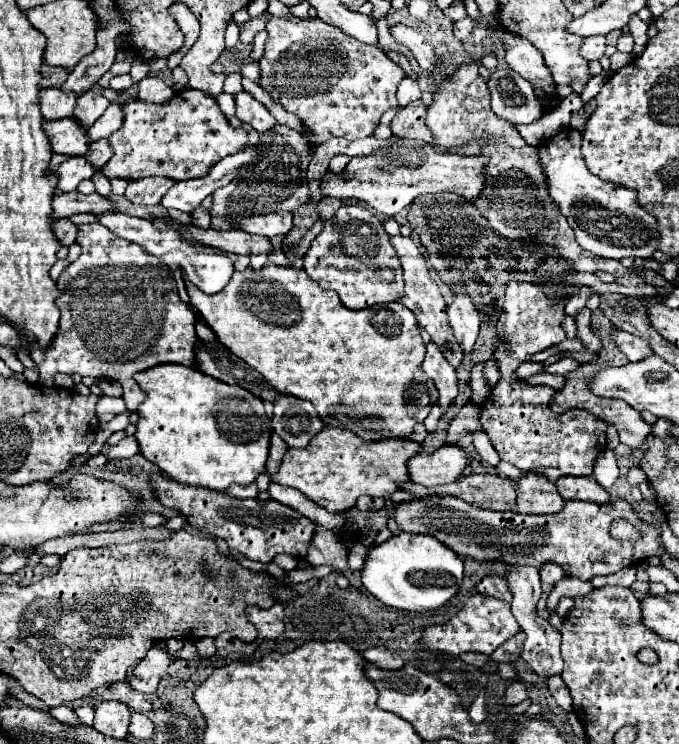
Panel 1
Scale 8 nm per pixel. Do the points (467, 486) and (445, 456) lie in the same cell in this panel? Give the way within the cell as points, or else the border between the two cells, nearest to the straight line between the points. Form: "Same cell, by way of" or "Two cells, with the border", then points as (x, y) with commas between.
Two cells, with the border (409, 480), (412, 481), (412, 483), (424, 485), (424, 487), (435, 487), (442, 486), (448, 483), (453, 483), (466, 473)

